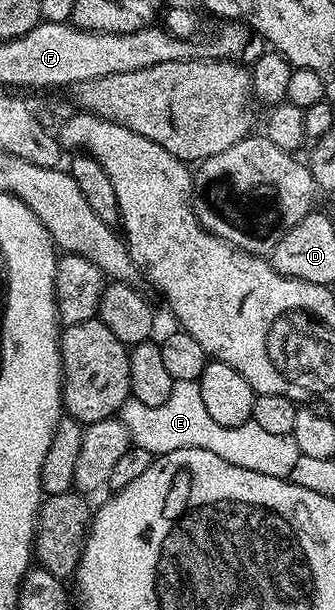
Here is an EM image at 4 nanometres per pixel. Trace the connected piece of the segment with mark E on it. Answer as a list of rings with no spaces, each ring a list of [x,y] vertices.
[[[177,381],[169,400],[161,403],[161,407],[145,407],[145,403],[128,399],[117,417],[130,431],[132,442],[153,455],[178,449],[204,449],[213,451],[213,455],[221,455],[225,463],[284,479],[290,478],[293,465],[300,455],[294,437],[272,435],[270,431],[257,427],[255,421],[249,420],[238,427],[221,427],[221,423],[211,418],[205,408],[198,381]]]

